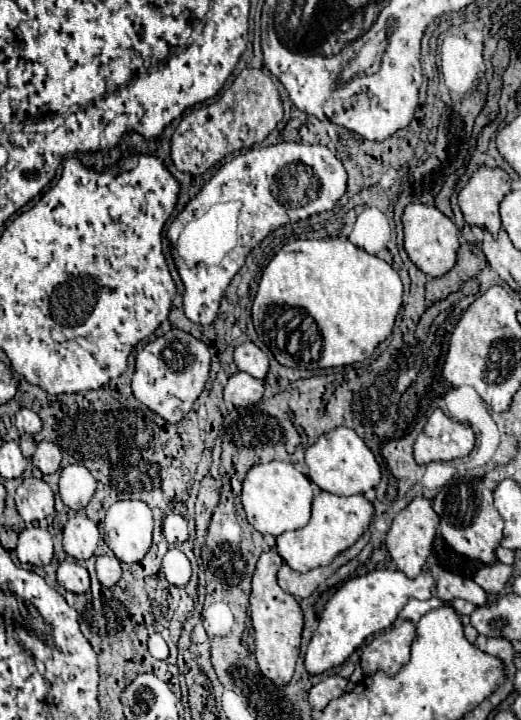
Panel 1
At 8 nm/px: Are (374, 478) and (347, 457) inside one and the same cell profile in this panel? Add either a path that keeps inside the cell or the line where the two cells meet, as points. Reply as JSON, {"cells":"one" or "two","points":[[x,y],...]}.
{"cells":"one","points":[[365,474]]}

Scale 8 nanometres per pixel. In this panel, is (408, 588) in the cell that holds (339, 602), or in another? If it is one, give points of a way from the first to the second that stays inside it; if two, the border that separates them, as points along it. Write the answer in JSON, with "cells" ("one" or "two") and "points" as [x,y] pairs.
{"cells":"one","points":[[363,606],[393,586]]}

